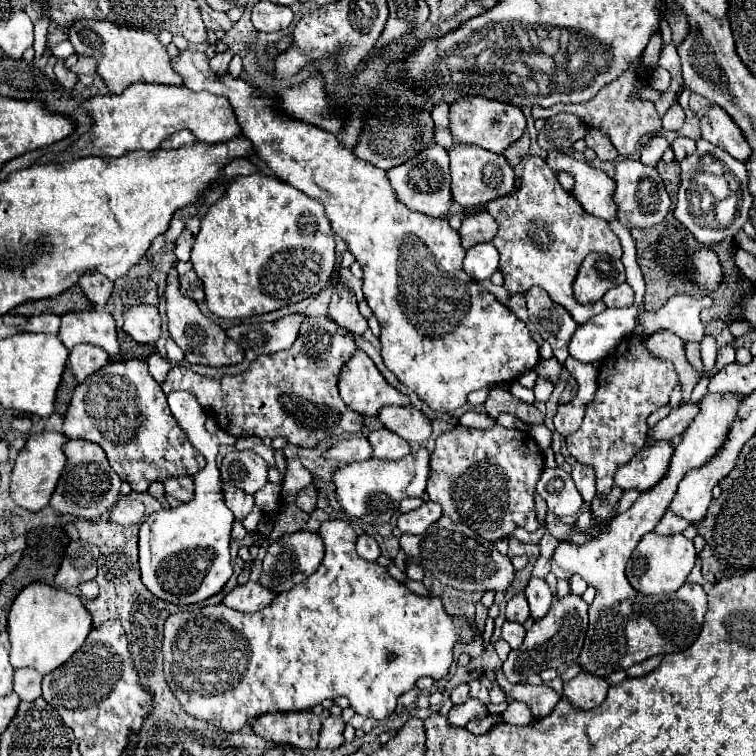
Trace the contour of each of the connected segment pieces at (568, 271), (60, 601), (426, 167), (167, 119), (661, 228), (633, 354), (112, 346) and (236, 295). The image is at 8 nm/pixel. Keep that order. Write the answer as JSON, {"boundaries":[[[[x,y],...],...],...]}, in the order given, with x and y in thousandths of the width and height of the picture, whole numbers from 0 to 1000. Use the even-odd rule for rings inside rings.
{"boundaries":[[[[698,206],[685,251],[646,267],[643,278],[659,296],[651,323],[661,333],[661,360],[667,362],[667,381],[675,389],[693,389],[704,378],[717,378],[735,402],[746,405],[757,415],[765,429],[772,429],[778,418],[788,418],[802,407],[796,397],[765,402],[757,392],[757,373],[778,336],[796,335],[820,341],[823,325],[804,294],[772,280],[767,267],[762,267],[762,262],[738,243],[720,209]]],[[[56,770],[37,772],[16,796],[11,812],[11,841],[16,852],[13,878],[19,884],[45,884],[53,892],[63,892],[82,881],[111,852],[119,833],[122,815],[106,788]]],[[[569,193],[545,212],[519,222],[511,228],[516,246],[529,267],[540,272],[548,280],[569,283],[569,286],[590,286],[598,272],[598,257],[595,257],[595,228],[593,228],[593,201],[585,193]]],[[[180,108],[161,124],[140,124],[111,132],[106,143],[122,156],[122,169],[90,197],[97,209],[118,205],[144,208],[143,196],[146,206],[161,206],[185,196],[201,201],[212,196],[214,185],[243,169],[254,172],[254,177],[272,190],[307,185],[317,177],[310,146],[296,127],[278,122],[251,122],[243,114],[206,114]]],[[[889,280],[881,286],[878,294],[857,304],[836,304],[836,312],[841,317],[844,349],[854,373],[852,405],[857,413],[873,410],[873,405],[878,405],[878,399],[892,389],[910,389],[918,394],[934,389],[931,381],[921,381],[921,373],[915,373],[915,336],[926,331],[926,320],[921,320],[921,315],[894,294]]],[[[839,442],[825,447],[825,452],[802,476],[796,476],[788,526],[778,534],[772,558],[765,571],[749,577],[749,590],[754,601],[767,614],[786,619],[791,656],[807,653],[815,619],[847,598],[857,569],[854,553],[865,542],[884,534],[886,519],[894,508],[897,497],[889,479],[860,471],[849,450]]],[[[111,410],[85,415],[77,444],[90,463],[95,463],[101,455],[114,452],[140,463],[146,474],[159,466],[153,450],[153,429],[140,410]]],[[[352,230],[312,233],[296,259],[267,288],[265,310],[254,328],[257,360],[270,376],[272,402],[291,421],[331,421],[397,399],[423,386],[442,362],[442,312],[429,286],[429,272],[389,246]]]]}

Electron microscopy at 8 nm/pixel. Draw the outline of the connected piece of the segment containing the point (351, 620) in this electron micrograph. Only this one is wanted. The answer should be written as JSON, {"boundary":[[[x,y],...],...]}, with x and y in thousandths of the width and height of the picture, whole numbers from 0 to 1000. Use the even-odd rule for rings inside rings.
{"boundary":[[[431,688],[423,693],[423,701],[421,701],[421,709],[426,712],[429,717],[429,725],[431,725],[431,733],[429,733],[429,741],[423,746],[423,751],[410,759],[399,772],[392,772],[386,780],[376,783],[376,786],[368,786],[365,788],[365,796],[360,796],[360,802],[352,802],[352,807],[341,807],[341,810],[333,810],[333,812],[323,812],[323,810],[315,810],[315,807],[307,807],[296,799],[288,799],[288,802],[267,802],[267,804],[254,804],[254,807],[243,807],[243,810],[235,810],[235,812],[228,812],[220,825],[217,825],[217,894],[220,894],[220,902],[225,907],[225,913],[230,913],[230,921],[233,926],[241,931],[241,937],[259,952],[270,952],[270,955],[278,955],[288,963],[294,963],[299,971],[304,968],[315,968],[320,966],[331,952],[352,944],[352,942],[397,942],[397,939],[410,939],[413,934],[429,929],[429,926],[442,926],[447,921],[455,921],[463,926],[463,934],[471,944],[479,944],[479,947],[492,947],[492,950],[511,950],[516,947],[521,939],[524,939],[524,926],[526,921],[532,921],[534,915],[545,913],[550,899],[558,897],[558,894],[569,894],[574,899],[582,899],[593,892],[593,884],[598,878],[598,857],[603,849],[614,847],[619,849],[624,844],[624,836],[616,825],[616,820],[606,820],[606,817],[598,817],[587,810],[585,804],[585,796],[577,791],[577,788],[550,788],[548,783],[542,783],[534,772],[529,772],[526,767],[521,767],[513,754],[508,749],[503,749],[500,743],[487,743],[481,738],[476,738],[471,733],[471,704],[468,698],[455,690],[455,688]],[[516,865],[524,865],[521,873],[513,873]]]}

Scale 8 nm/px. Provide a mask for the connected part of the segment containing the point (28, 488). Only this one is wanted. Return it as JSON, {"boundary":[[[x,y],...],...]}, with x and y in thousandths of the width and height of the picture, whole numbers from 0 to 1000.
{"boundary":[[[53,571],[53,574],[40,574],[34,582],[34,590],[24,598],[24,606],[19,611],[19,622],[16,622],[16,640],[13,640],[13,651],[16,659],[21,661],[24,669],[50,677],[58,669],[63,669],[66,656],[74,646],[74,638],[87,616],[87,606],[85,606],[85,585],[90,579],[79,571]]]}

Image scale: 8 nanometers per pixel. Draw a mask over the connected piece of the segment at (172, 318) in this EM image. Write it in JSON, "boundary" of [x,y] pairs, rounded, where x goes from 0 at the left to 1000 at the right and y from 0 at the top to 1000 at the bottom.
{"boundary":[[[233,352],[222,360],[222,370],[220,370],[220,384],[217,384],[217,394],[220,394],[220,418],[222,418],[222,439],[225,447],[241,460],[246,476],[251,481],[272,481],[272,484],[302,484],[302,481],[312,481],[320,479],[323,474],[323,463],[307,452],[299,439],[280,426],[278,421],[272,421],[262,402],[246,392],[241,392],[238,386],[238,365],[233,360]]]}

